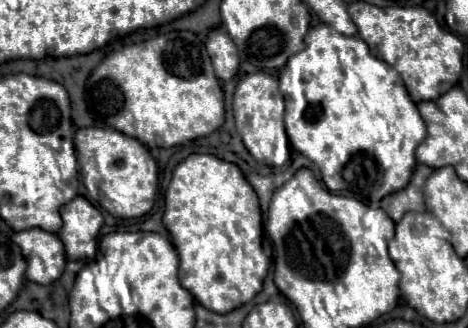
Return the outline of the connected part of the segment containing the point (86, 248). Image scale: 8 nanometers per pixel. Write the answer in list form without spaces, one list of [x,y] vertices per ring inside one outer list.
[[[83,196],[73,198],[61,208],[63,228],[59,238],[69,260],[93,258],[97,252],[97,234],[103,226],[101,212]]]

